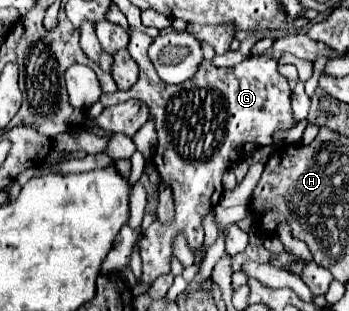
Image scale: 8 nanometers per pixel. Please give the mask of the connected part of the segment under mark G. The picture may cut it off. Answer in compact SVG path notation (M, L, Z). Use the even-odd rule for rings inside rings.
M130 27L128 29L130 35L130 43L128 43L128 53L132 55L132 59L138 63L140 67L140 79L136 81L136 85L128 91L122 93L102 93L100 103L104 107L108 105L116 105L116 103L124 103L128 99L140 99L148 105L150 111L150 119L156 125L156 133L158 133L158 145L154 151L154 167L158 169L162 181L166 181L172 191L174 191L174 219L170 223L160 223L158 219L146 229L144 239L140 243L140 255L142 255L142 283L154 281L156 277L164 275L170 271L170 259L172 259L172 237L182 229L188 237L190 249L196 249L202 245L204 241L204 229L202 229L202 217L206 213L210 213L220 197L222 197L222 175L224 171L244 159L246 153L252 153L258 147L266 147L272 145L272 133L274 131L288 131L294 127L294 119L292 119L292 107L290 107L290 85L288 79L282 77L278 73L278 61L270 55L258 55L258 57L248 57L238 65L232 67L216 67L210 61L202 63L202 69L198 69L198 73L190 79L184 81L182 85L162 85L162 81L158 81L158 75L154 73L154 65L150 65L148 53L146 49L150 47L152 37L148 37L146 33Z

